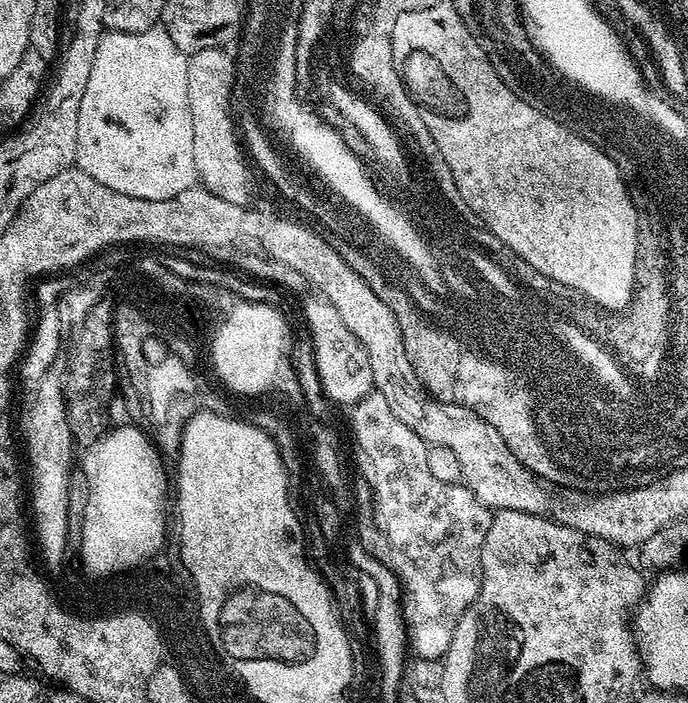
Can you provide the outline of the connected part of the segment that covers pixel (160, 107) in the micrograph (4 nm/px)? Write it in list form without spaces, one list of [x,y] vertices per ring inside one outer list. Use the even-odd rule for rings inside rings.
[[[162,26],[147,28],[141,32],[105,31],[98,42],[98,54],[94,54],[94,66],[90,70],[90,82],[86,82],[86,94],[82,94],[82,106],[78,110],[78,150],[76,151],[75,167],[80,168],[90,178],[98,178],[102,186],[110,186],[110,190],[118,190],[122,194],[130,194],[130,198],[146,198],[147,200],[165,200],[182,194],[182,190],[195,188],[198,184],[198,175],[190,170],[188,162],[188,136],[180,136],[180,94],[186,87],[188,73],[188,56],[174,42],[170,42],[170,34]]]

